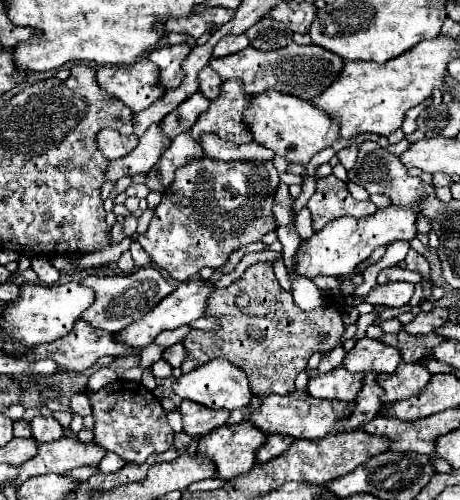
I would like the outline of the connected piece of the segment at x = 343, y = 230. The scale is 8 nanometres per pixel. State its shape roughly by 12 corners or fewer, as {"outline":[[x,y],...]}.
{"outline":[[419,208],[337,218],[295,254],[297,272],[347,276],[417,236]]}

